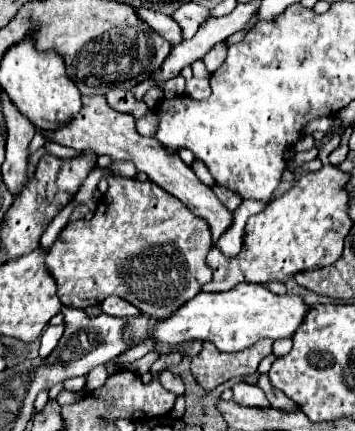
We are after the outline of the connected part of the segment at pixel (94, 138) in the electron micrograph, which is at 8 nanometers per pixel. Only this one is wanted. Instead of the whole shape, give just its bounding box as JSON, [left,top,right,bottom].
[42,95,232,243]

